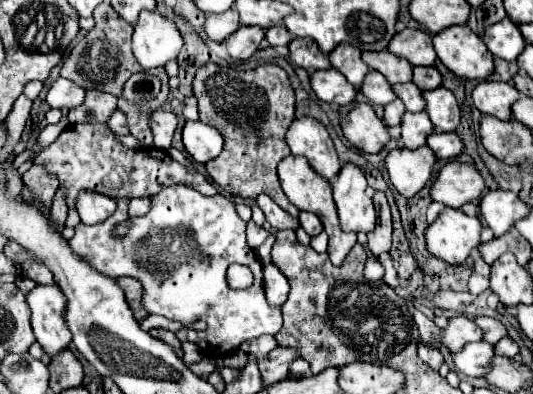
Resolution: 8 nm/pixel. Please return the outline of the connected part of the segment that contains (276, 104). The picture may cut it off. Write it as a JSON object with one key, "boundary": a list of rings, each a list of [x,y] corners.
{"boundary":[[[209,61],[197,69],[193,95],[199,99],[201,121],[221,131],[225,139],[221,155],[205,163],[209,177],[231,195],[243,199],[257,199],[257,195],[269,193],[279,207],[297,217],[299,211],[289,203],[277,179],[279,161],[291,155],[285,143],[285,133],[295,119],[295,93],[289,75],[279,65],[259,65],[251,71],[235,71]]]}

